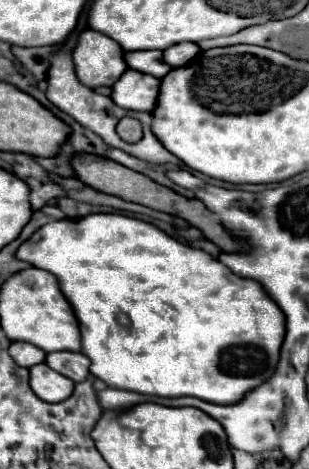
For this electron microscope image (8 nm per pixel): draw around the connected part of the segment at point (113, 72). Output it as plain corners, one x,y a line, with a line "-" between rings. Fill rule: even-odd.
92,29
82,31
72,51
78,81
90,89
112,87
128,69
126,63
122,63
122,55
122,47
106,39
106,35

